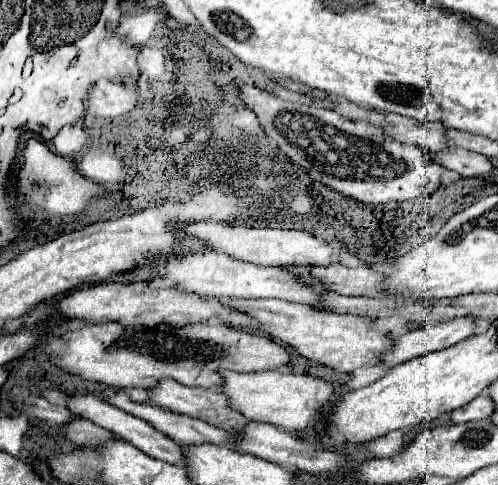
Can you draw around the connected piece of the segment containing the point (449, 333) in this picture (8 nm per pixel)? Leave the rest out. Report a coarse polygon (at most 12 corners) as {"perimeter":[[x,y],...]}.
{"perimeter":[[474,316],[426,324],[396,338],[394,366],[472,336]]}

